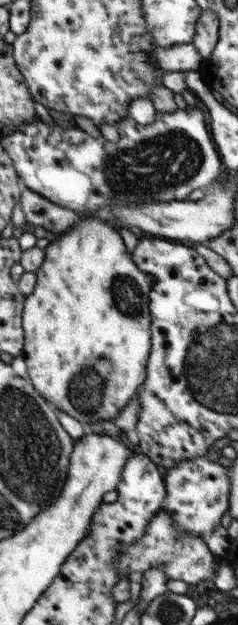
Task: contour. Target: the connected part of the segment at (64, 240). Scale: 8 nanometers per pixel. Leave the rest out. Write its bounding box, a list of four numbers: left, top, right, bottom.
[20,216,151,425]

